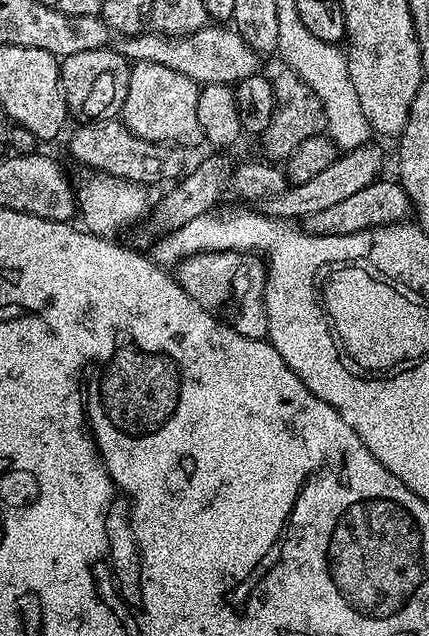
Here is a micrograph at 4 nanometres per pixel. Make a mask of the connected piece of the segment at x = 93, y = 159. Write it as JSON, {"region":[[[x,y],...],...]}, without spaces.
{"region":[[[120,119],[90,120],[77,126],[73,133],[70,131],[69,152],[79,163],[97,174],[118,176],[120,180],[129,180],[133,184],[152,186],[161,179],[173,182],[186,171],[186,153],[171,144],[156,144],[147,142],[122,124]]]}

